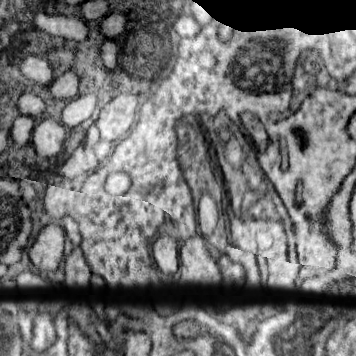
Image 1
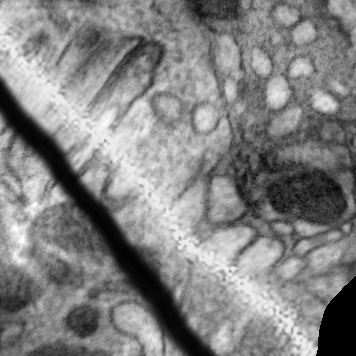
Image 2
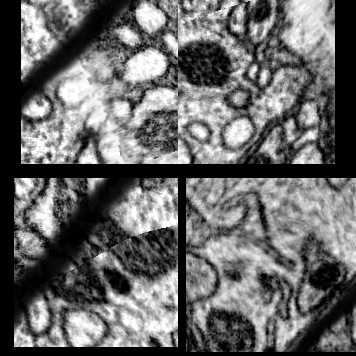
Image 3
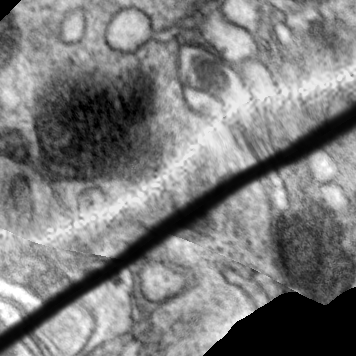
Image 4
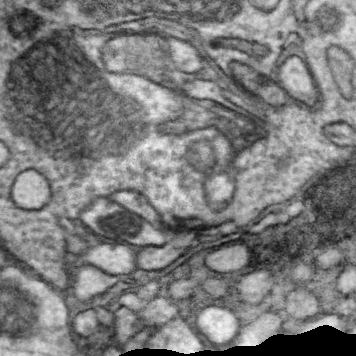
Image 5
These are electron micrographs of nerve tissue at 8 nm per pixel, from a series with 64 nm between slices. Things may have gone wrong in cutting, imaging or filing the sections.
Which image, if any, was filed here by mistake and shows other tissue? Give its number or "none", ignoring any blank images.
none

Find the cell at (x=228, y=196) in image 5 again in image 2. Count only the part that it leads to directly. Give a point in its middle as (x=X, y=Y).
(x=167, y=106)

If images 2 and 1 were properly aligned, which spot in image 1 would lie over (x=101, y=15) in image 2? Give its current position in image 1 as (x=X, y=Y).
(x=241, y=96)

